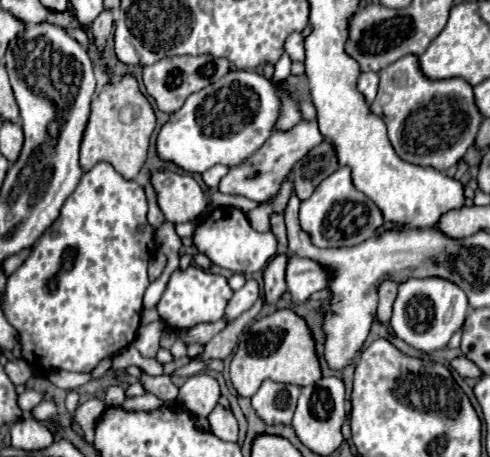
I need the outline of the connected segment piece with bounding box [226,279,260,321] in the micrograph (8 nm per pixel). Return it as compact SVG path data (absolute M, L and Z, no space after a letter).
M248 279L246 285L240 291L236 291L234 297L230 299L230 303L226 307L226 319L234 321L238 315L242 315L244 311L248 311L256 303L258 295L260 295L258 283L254 279Z

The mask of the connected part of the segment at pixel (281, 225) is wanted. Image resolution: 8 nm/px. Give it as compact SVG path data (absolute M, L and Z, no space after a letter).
M273 214L271 217L271 230L277 241L286 247L288 246L284 216L282 214Z

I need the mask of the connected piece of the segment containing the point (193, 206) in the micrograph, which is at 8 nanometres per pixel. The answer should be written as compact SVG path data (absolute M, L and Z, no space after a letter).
M152 171L150 185L156 193L158 207L166 221L172 223L194 221L208 205L204 191L188 173Z

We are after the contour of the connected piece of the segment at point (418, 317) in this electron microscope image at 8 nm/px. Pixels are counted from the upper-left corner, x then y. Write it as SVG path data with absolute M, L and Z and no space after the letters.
M430 277L424 281L406 281L404 285L398 285L398 297L394 301L390 327L414 349L422 353L432 353L448 345L450 337L462 327L466 313L468 297L458 285L452 285L450 281L440 281L438 277Z

